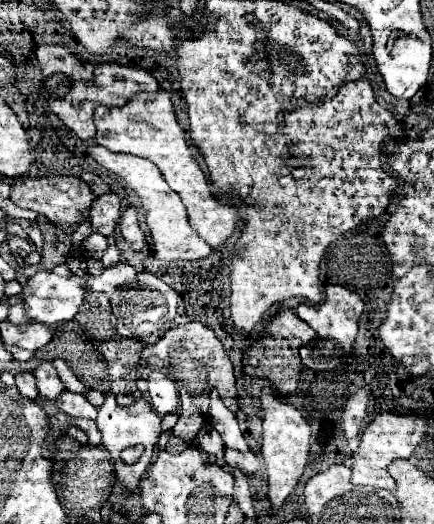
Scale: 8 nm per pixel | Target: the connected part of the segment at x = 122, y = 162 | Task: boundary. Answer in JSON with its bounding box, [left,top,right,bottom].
[88,144,212,260]

